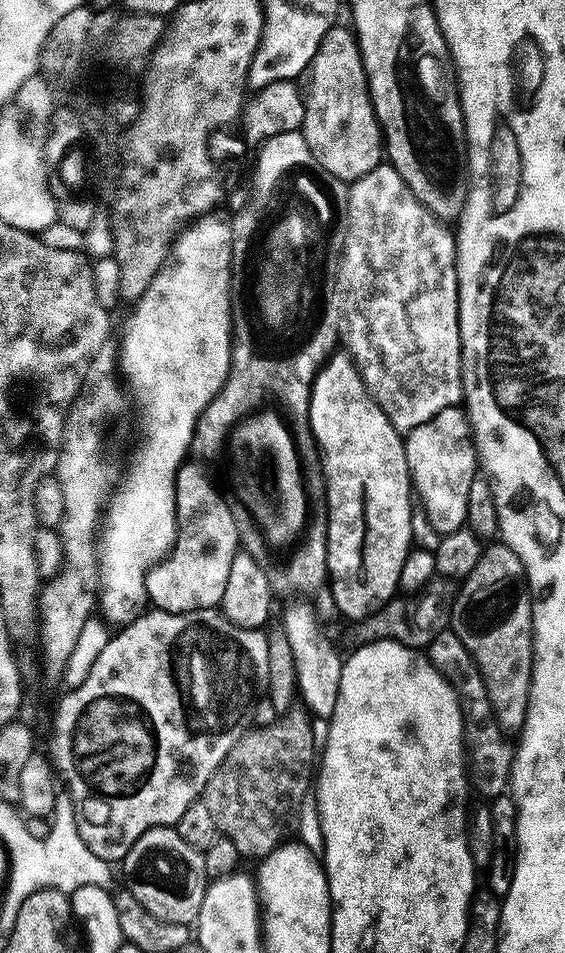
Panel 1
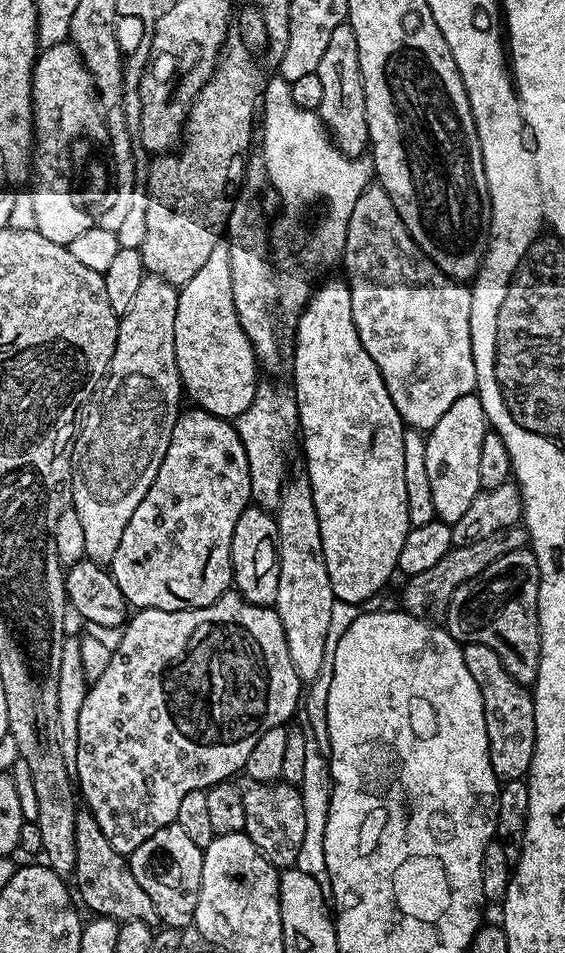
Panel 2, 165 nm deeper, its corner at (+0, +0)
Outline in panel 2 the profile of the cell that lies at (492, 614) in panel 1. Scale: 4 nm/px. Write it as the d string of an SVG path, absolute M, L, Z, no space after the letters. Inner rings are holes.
M527 547L519 548L516 552L502 554L498 562L490 562L482 574L470 578L458 590L454 590L454 598L448 607L446 627L448 633L461 642L490 646L494 654L502 662L506 674L525 686L535 685L538 666L540 665L540 619L538 618L538 586L540 571L536 556Z

